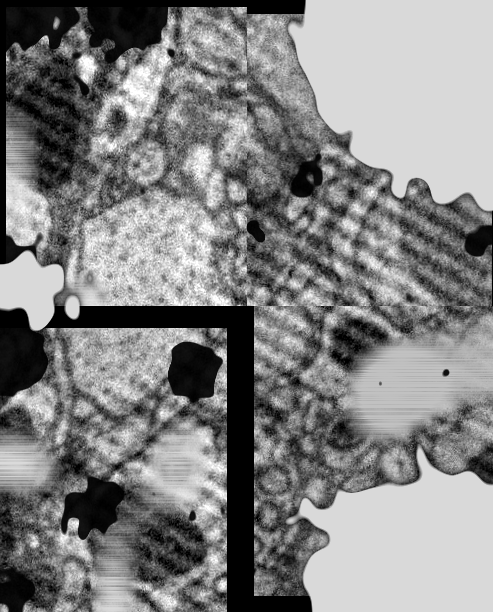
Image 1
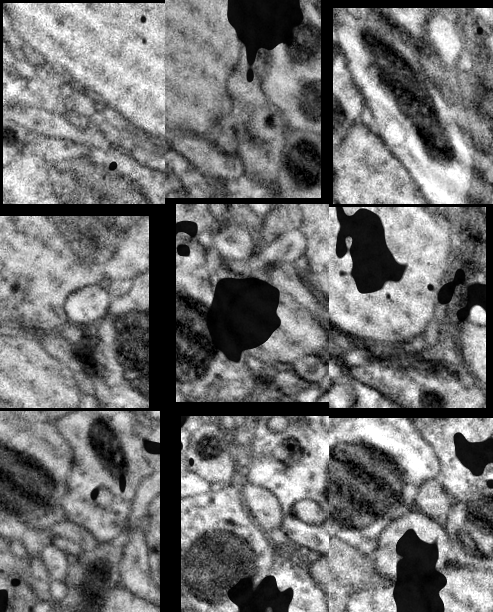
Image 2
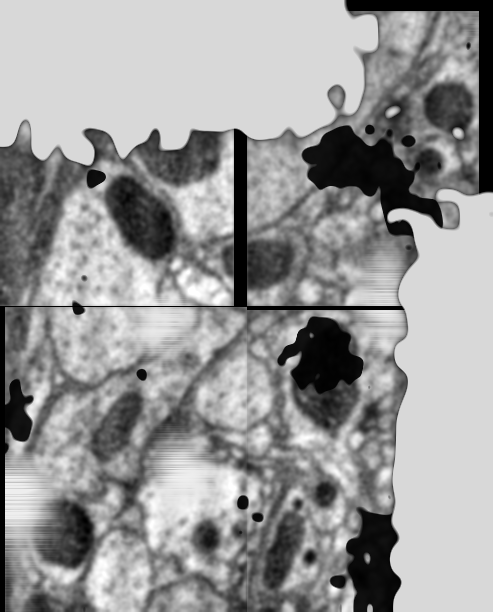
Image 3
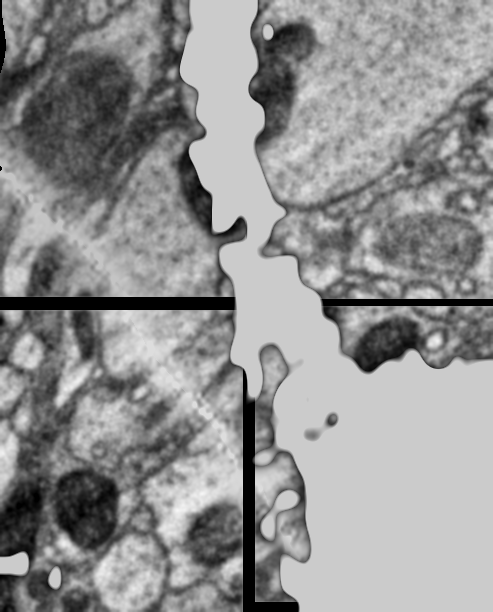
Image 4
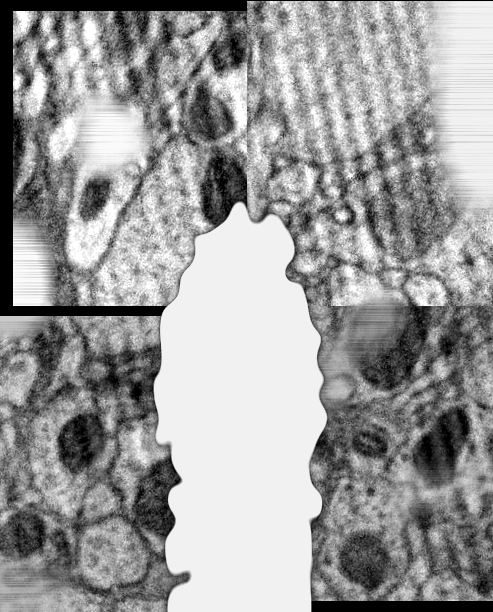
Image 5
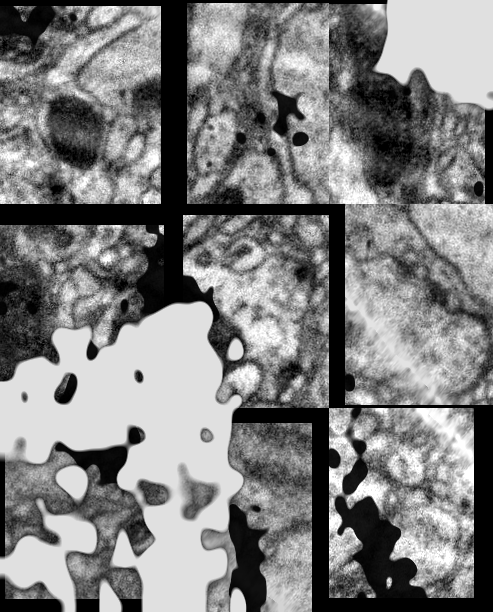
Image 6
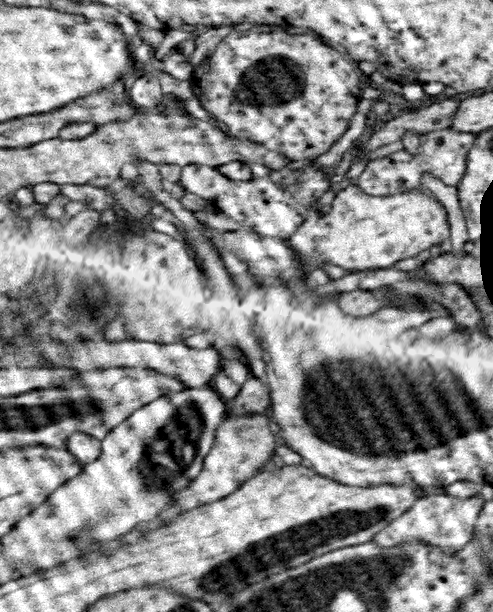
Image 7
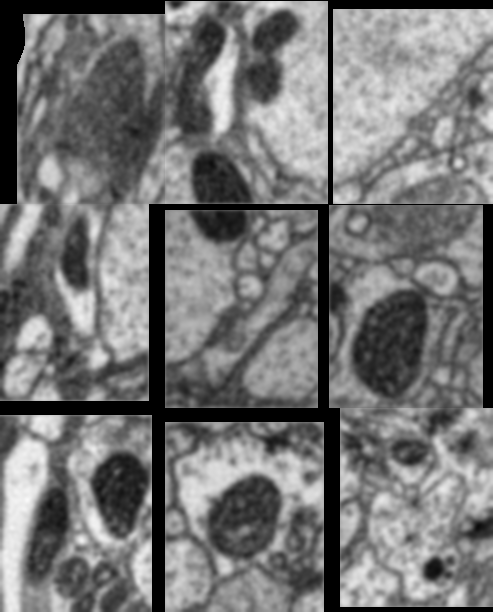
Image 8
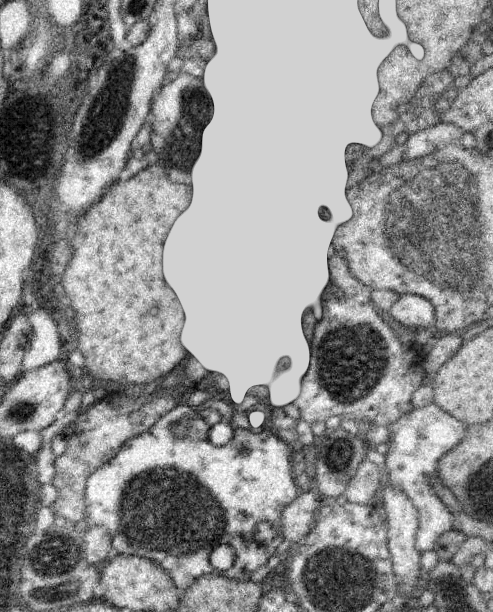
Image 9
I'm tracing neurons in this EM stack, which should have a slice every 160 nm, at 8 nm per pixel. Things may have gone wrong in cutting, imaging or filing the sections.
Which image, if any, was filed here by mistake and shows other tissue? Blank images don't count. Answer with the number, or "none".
7

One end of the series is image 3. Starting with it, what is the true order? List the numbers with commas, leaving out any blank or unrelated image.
3, 4, 8, 5, 2, 9, 1, 6

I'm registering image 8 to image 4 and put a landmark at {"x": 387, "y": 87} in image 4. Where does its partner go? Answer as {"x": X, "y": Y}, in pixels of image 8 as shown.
{"x": 387, "y": 71}

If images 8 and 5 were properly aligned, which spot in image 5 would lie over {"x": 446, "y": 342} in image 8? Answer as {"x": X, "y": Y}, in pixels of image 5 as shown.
{"x": 446, "y": 341}

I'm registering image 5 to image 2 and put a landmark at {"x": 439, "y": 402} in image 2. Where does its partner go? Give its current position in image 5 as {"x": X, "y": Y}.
{"x": 75, "y": 425}

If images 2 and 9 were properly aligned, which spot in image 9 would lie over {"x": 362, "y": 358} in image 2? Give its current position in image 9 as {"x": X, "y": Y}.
{"x": 156, "y": 393}

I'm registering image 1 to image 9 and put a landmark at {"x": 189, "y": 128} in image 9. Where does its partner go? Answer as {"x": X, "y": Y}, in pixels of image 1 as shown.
{"x": 194, "y": 134}

